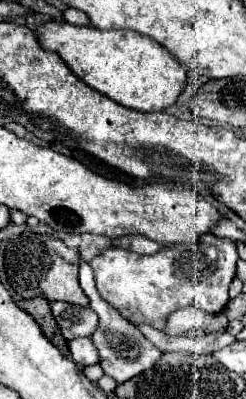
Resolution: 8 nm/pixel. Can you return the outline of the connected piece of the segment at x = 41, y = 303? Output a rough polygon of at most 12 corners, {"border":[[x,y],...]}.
{"border":[[42,297],[18,301],[50,341],[60,335],[50,303]]}

